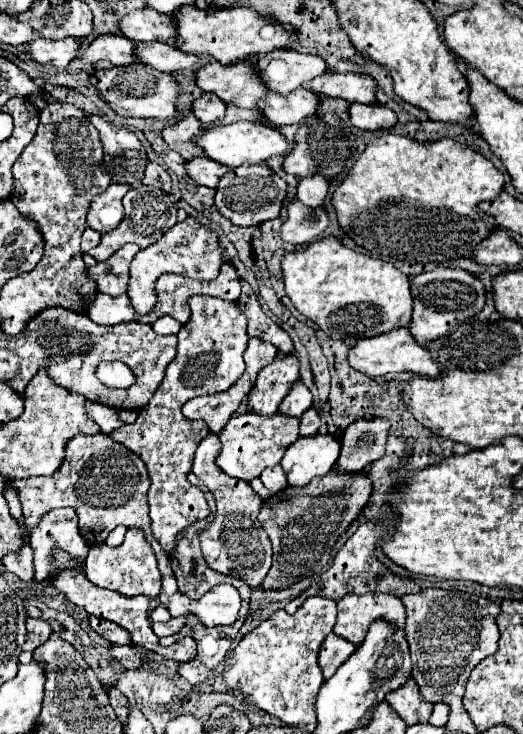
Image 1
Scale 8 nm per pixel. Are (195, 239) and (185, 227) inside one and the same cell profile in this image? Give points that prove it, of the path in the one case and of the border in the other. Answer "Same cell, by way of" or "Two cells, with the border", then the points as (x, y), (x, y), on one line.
Same cell, by way of (188, 235)

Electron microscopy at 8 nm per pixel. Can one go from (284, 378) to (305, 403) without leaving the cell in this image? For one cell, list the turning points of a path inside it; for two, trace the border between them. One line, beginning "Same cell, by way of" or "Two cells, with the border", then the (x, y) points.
Two cells, with the border (278, 412), (280, 403), (292, 390), (294, 383), (299, 380)

